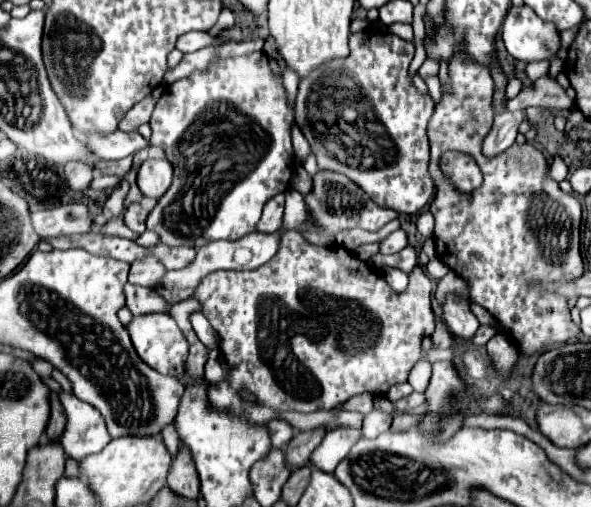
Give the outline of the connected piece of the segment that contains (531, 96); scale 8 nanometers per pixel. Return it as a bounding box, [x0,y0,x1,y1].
[503,78,573,112]

